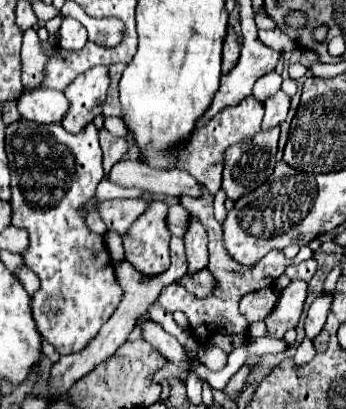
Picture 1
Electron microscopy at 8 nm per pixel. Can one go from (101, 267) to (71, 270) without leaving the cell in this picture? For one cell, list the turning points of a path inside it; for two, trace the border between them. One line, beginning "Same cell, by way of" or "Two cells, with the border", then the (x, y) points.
Same cell, by way of (86, 262)

